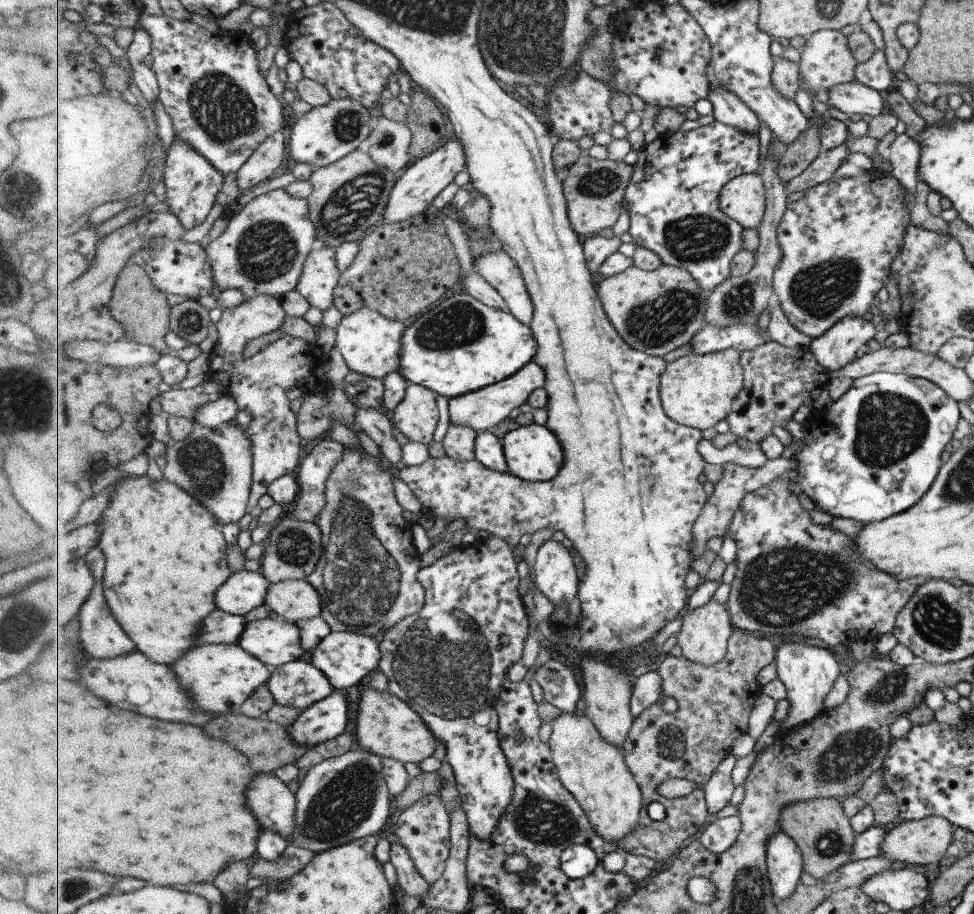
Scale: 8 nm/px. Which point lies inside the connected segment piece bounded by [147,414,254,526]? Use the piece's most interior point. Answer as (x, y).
(216, 466)

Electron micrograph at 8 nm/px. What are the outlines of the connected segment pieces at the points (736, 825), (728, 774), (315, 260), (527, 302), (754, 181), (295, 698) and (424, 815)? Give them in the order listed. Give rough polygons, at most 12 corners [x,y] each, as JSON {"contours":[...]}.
{"contours":[[[738,813],[711,819],[699,835],[707,850],[723,854],[739,840]],[[727,758],[705,786],[711,818],[733,794],[736,761]],[[317,243],[298,289],[311,306],[334,306],[342,271],[336,249]],[[504,249],[479,256],[477,272],[525,326],[535,303],[522,270]],[[761,174],[739,175],[722,190],[723,212],[745,228],[765,218]],[[312,662],[272,669],[268,687],[281,706],[304,711],[335,690]],[[437,794],[400,813],[394,837],[431,885],[443,876],[451,822]]]}

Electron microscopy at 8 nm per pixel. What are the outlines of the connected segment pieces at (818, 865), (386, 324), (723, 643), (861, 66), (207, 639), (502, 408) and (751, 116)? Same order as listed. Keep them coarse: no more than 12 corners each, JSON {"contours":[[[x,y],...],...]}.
{"contours":[[[836,798],[787,806],[780,825],[820,885],[856,839]],[[371,307],[343,315],[335,345],[349,370],[401,368],[405,322]],[[711,598],[685,613],[677,643],[703,666],[727,656],[729,608]],[[884,50],[854,66],[854,78],[880,94],[895,86]],[[217,609],[197,644],[239,643],[247,622]],[[543,366],[449,399],[449,423],[489,431],[535,390]],[[710,86],[715,120],[759,134],[759,117],[727,88]]]}

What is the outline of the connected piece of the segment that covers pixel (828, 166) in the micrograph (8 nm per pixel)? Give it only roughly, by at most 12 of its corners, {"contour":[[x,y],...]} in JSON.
{"contour":[[845,144],[821,151],[790,182],[787,194],[815,188],[830,177],[849,150]]}

